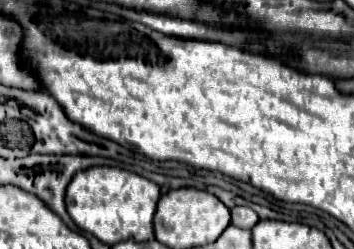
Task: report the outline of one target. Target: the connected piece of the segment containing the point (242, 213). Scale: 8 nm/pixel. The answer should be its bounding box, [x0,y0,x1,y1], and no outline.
[231,206,259,230]

